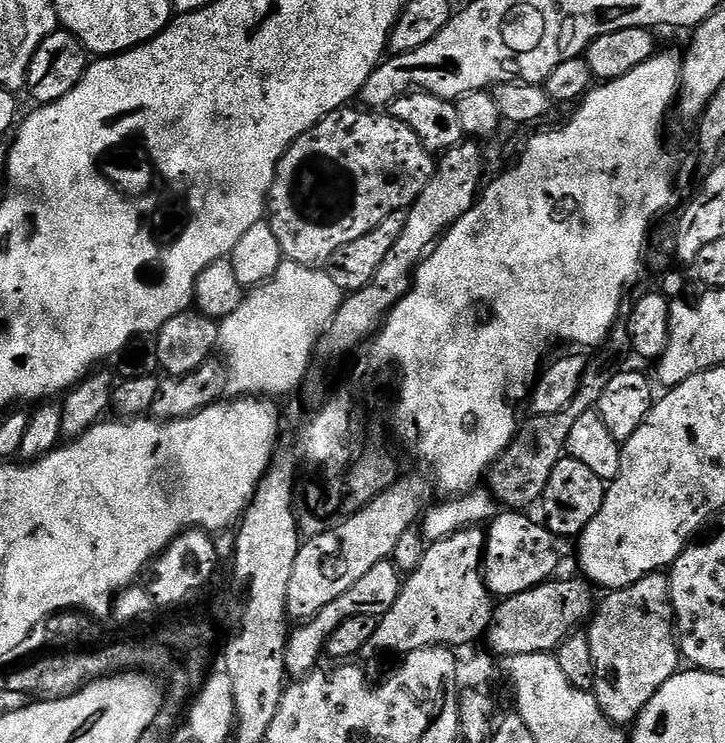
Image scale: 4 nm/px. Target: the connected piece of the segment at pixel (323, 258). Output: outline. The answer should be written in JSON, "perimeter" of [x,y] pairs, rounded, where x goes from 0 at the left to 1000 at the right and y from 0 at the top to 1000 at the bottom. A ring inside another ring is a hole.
{"perimeter":[[[476,143],[440,162],[381,219],[367,295],[393,346],[418,359],[451,357],[461,336],[539,297],[545,285],[567,280],[601,233],[597,206],[582,197],[560,164],[492,145]]]}

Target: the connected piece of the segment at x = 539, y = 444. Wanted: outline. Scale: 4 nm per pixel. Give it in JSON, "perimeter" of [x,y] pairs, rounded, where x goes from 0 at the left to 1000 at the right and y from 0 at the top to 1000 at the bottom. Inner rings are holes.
{"perimeter":[[[822,487],[812,489],[808,502],[803,506],[803,517],[797,522],[797,529],[792,533],[792,538],[786,541],[785,546],[781,546],[779,552],[770,553],[767,557],[734,560],[728,563],[726,573],[723,572],[713,580],[713,584],[703,600],[698,607],[683,620],[679,629],[674,631],[670,641],[670,651],[674,662],[679,664],[686,677],[690,677],[694,682],[706,686],[723,686],[726,681],[739,677],[749,669],[752,662],[753,650],[759,646],[759,637],[764,633],[764,627],[768,626],[772,618],[777,618],[779,606],[786,587],[788,575],[797,568],[797,563],[803,557],[808,557],[818,553],[823,541],[829,538],[829,533],[833,525],[841,514],[841,509],[846,506],[846,499],[836,494],[822,490]]]}

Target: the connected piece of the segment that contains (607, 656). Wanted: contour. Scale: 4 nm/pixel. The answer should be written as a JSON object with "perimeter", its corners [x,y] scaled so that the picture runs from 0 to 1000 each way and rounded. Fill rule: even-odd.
{"perimeter":[[[914,769],[898,770],[891,778],[869,789],[840,795],[834,801],[839,803],[829,813],[826,809],[821,814],[819,828],[808,845],[808,855],[817,875],[817,888],[822,892],[819,935],[825,950],[830,950],[830,958],[848,974],[870,976],[891,950],[891,945],[902,939],[908,927],[926,910],[939,903],[941,884],[935,857],[930,849],[927,802],[923,794],[921,775]]]}

